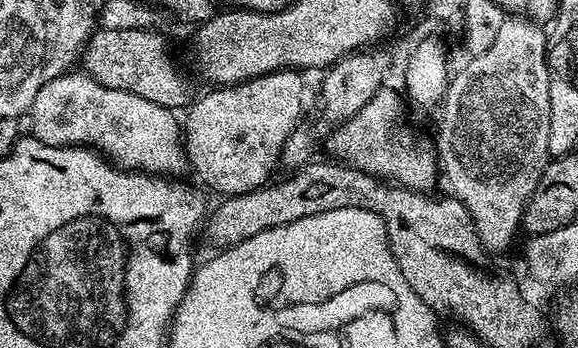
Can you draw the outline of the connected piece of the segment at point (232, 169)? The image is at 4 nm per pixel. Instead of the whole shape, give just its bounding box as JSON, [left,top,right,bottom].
[183,69,305,195]

